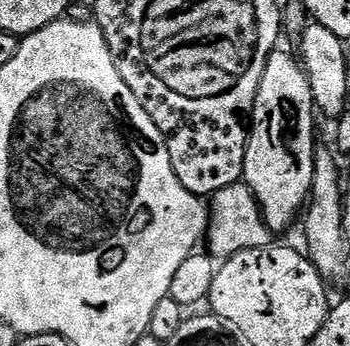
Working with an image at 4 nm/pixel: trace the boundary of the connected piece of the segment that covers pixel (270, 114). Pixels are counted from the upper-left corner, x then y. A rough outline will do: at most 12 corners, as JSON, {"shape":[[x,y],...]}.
{"shape":[[273,51],[243,182],[274,233],[313,189],[311,85]]}

